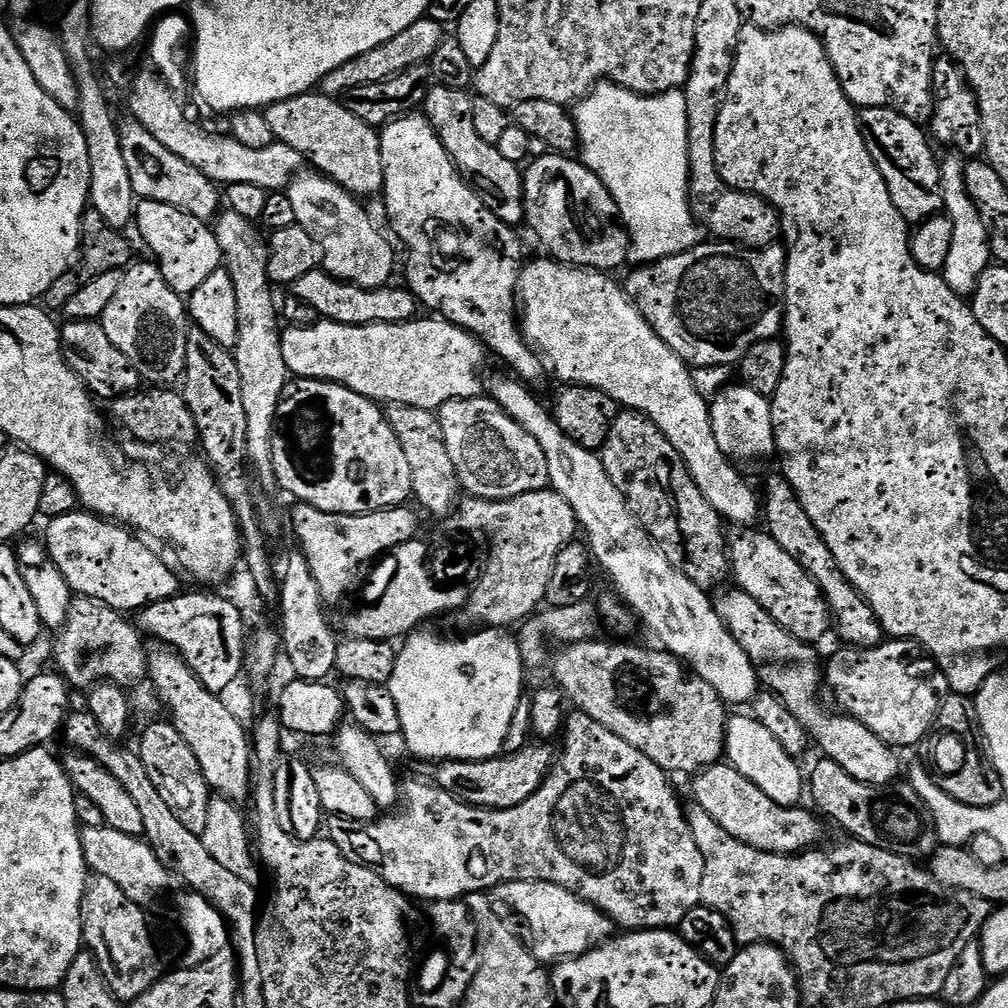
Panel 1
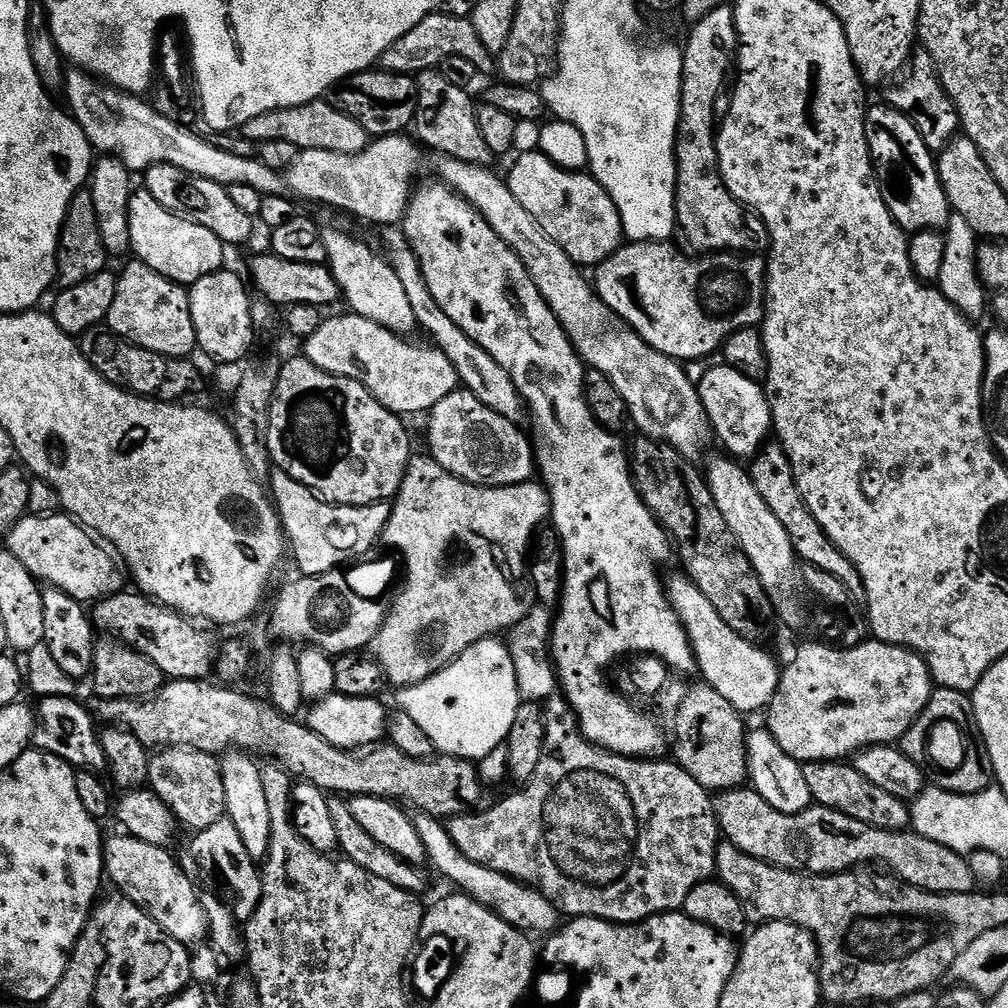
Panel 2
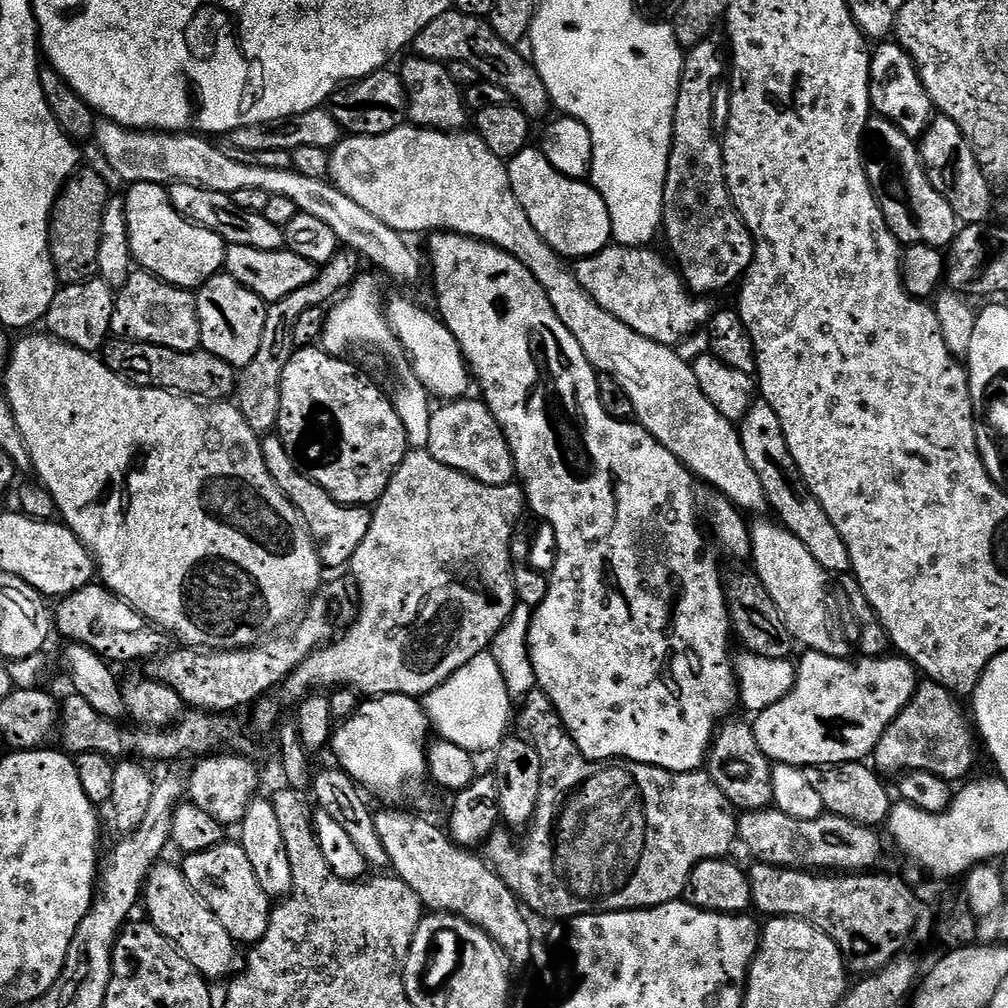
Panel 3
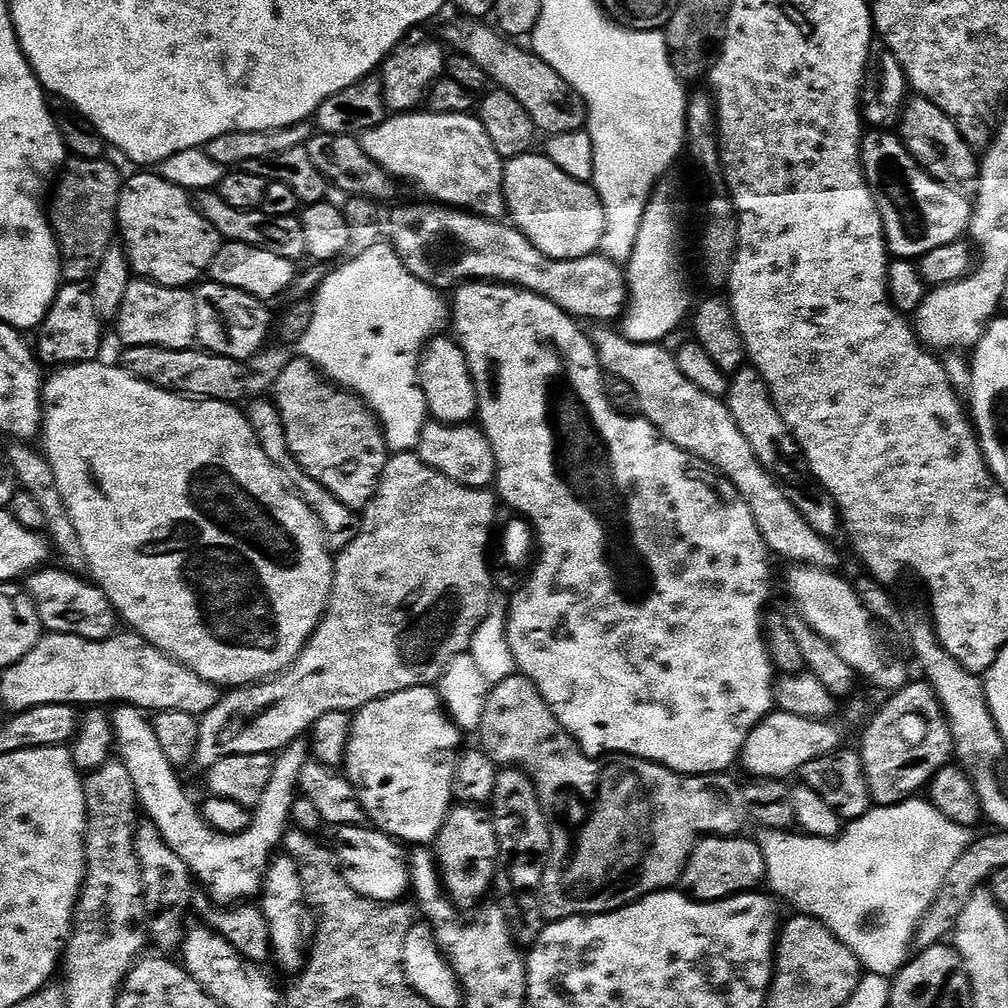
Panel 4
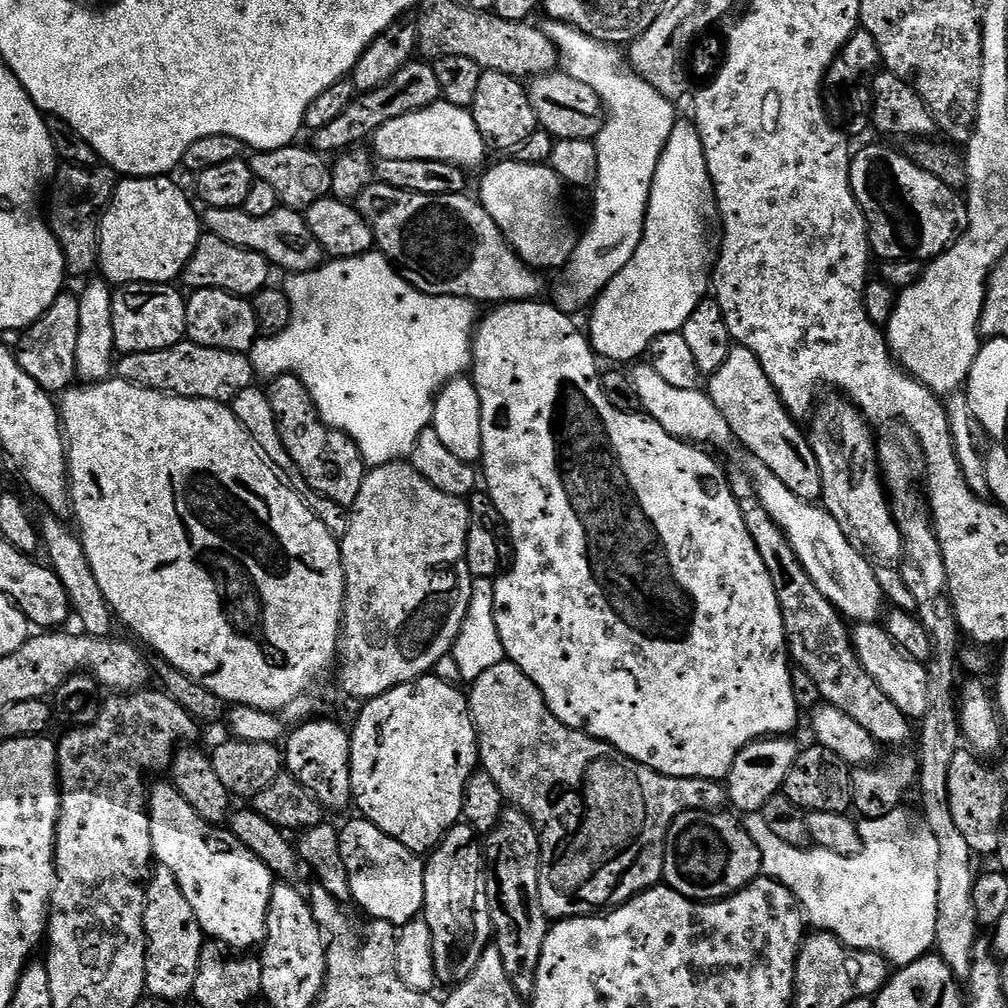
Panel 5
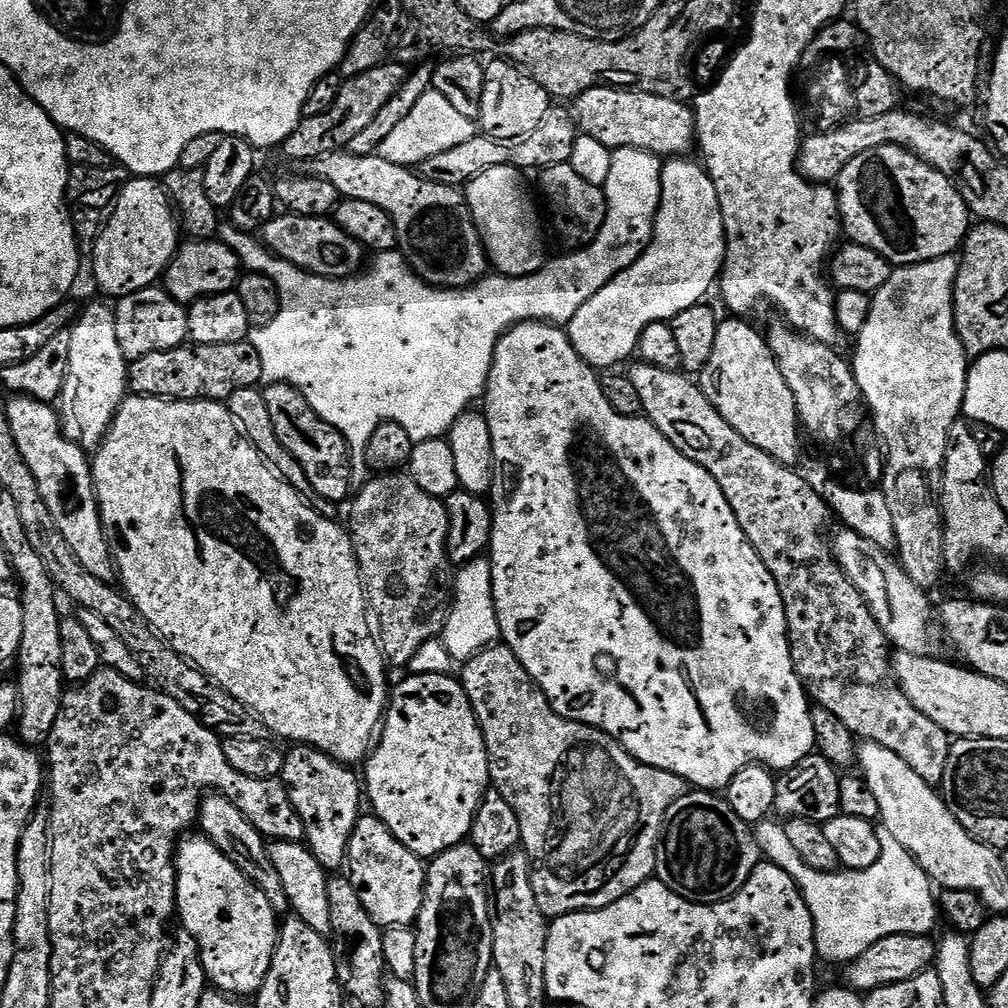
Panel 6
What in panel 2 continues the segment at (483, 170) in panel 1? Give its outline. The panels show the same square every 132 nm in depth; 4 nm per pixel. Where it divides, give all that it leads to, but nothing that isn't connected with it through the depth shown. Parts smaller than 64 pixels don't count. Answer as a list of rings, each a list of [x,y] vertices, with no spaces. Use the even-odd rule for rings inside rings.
[[[439,70],[421,72],[416,77],[416,85],[418,86],[418,106],[414,121],[415,139],[425,149],[428,147],[441,152],[439,154],[441,157],[466,164],[491,165],[494,157],[490,146],[482,142],[482,130],[478,130],[476,117],[478,104],[477,101],[474,102],[468,97],[469,89],[452,85],[446,78],[442,78]]]

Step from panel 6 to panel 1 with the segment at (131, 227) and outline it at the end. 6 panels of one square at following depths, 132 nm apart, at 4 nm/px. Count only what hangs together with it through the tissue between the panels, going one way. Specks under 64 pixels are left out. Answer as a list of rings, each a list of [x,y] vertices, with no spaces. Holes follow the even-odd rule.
[[[140,200],[136,205],[134,224],[135,227],[140,227],[141,238],[148,243],[149,250],[156,255],[154,263],[160,269],[162,278],[166,278],[166,282],[180,296],[185,298],[191,296],[194,290],[198,290],[198,286],[202,286],[202,282],[206,282],[206,278],[210,278],[210,274],[214,274],[222,267],[218,238],[215,231],[205,221],[194,218],[174,206],[166,206],[166,202]]]

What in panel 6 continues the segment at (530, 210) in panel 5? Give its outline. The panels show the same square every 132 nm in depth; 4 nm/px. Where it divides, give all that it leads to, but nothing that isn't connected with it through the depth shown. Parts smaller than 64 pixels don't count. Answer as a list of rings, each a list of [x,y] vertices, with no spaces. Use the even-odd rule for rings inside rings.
[[[494,166],[478,178],[469,180],[463,189],[470,214],[480,228],[480,237],[488,252],[489,265],[501,276],[529,276],[546,263],[544,232],[540,229],[540,212],[528,193],[525,173],[510,166]]]

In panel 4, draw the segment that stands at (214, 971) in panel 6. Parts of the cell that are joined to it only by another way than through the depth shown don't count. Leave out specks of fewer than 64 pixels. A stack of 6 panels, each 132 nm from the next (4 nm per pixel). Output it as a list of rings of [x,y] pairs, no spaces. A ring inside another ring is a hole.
[[[120,706],[111,713],[110,719],[114,748],[126,766],[130,788],[139,807],[142,812],[144,807],[144,812],[148,815],[145,817],[151,824],[158,826],[170,850],[174,850],[174,854],[186,862],[193,877],[199,883],[200,880],[204,883],[201,884],[203,891],[217,904],[225,906],[235,906],[259,897],[264,886],[264,873],[274,853],[281,847],[285,832],[290,828],[292,804],[298,798],[300,771],[310,759],[309,741],[304,738],[295,740],[275,757],[272,781],[270,786],[266,786],[266,794],[262,794],[256,803],[251,824],[237,836],[228,836],[211,828],[205,822],[201,809],[192,805],[192,800],[184,793],[184,784],[176,773],[179,772],[177,765],[172,764],[166,754],[162,754],[153,721],[141,709]]]

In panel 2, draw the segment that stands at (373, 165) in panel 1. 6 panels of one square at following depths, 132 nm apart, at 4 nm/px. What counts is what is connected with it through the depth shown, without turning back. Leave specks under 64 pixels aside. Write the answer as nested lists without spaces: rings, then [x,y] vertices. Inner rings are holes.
[[[324,98],[302,106],[258,114],[258,118],[250,118],[250,122],[244,124],[242,135],[257,146],[266,142],[290,142],[290,146],[301,150],[330,150],[347,156],[357,156],[370,143],[368,132],[362,130],[354,118],[346,118],[342,110],[334,110],[334,106],[330,106]]]

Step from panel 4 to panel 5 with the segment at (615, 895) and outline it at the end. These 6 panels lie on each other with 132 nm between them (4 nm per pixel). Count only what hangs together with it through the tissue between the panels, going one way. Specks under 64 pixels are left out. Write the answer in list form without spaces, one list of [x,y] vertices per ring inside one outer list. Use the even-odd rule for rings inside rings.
[[[507,658],[498,666],[493,666],[491,670],[486,670],[482,678],[471,681],[470,688],[472,692],[467,693],[468,709],[472,711],[472,721],[476,727],[476,742],[480,745],[479,763],[483,771],[488,772],[490,778],[494,778],[505,801],[509,805],[522,809],[527,816],[534,818],[536,832],[540,836],[540,901],[542,910],[547,914],[549,921],[571,920],[573,916],[604,914],[613,908],[619,908],[633,896],[639,896],[647,888],[657,887],[664,878],[664,844],[668,841],[668,831],[674,818],[689,810],[720,810],[725,807],[726,788],[721,781],[699,780],[698,778],[679,780],[676,776],[655,772],[642,766],[637,760],[624,756],[611,748],[609,744],[603,744],[601,740],[595,740],[584,732],[566,726],[548,709],[548,703],[542,690],[538,690],[538,686],[534,686],[531,678]]]

